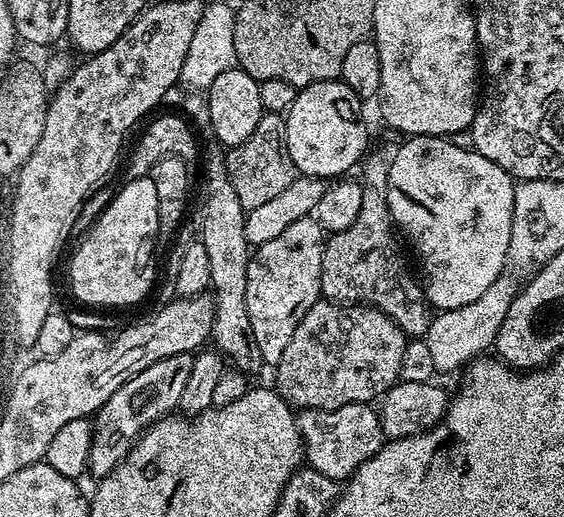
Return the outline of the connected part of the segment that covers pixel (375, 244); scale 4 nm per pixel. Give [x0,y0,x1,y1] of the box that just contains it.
[322,152,432,338]

